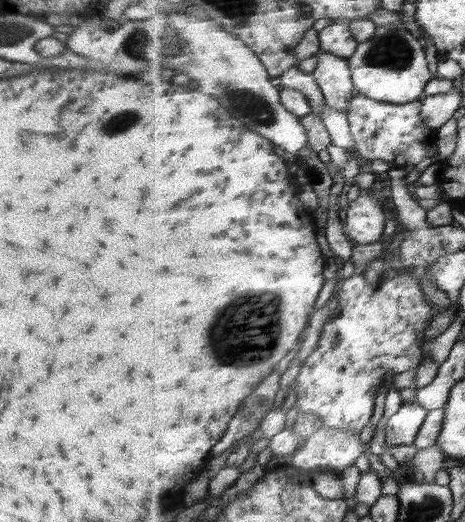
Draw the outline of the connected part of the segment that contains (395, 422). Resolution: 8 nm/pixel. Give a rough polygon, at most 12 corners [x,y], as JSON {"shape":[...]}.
{"shape":[[416,401],[389,419],[389,447],[414,445],[429,414]]}

